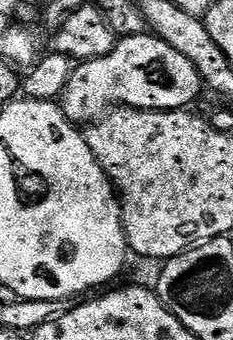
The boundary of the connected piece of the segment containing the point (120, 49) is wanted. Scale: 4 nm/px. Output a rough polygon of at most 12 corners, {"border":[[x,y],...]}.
{"border":[[146,33],[78,62],[59,106],[88,125],[114,105],[189,109],[195,65]]}

